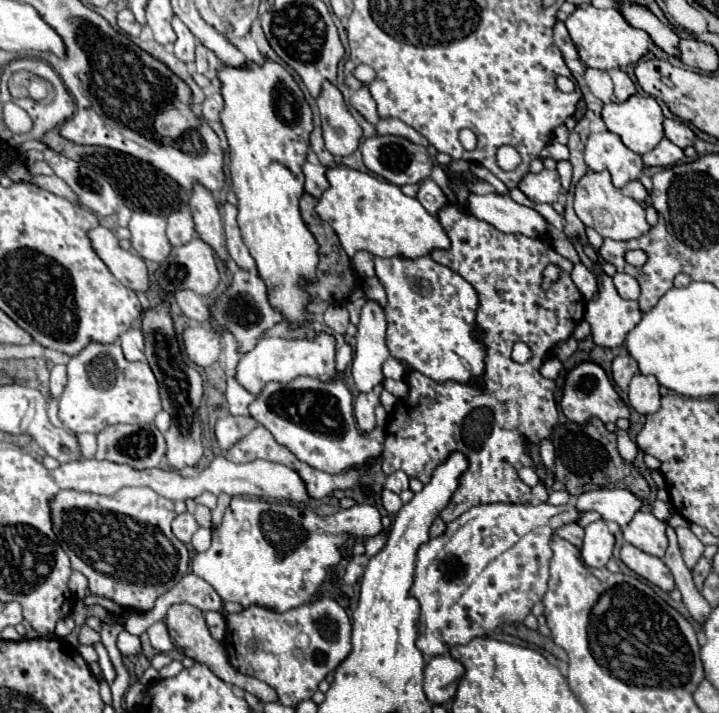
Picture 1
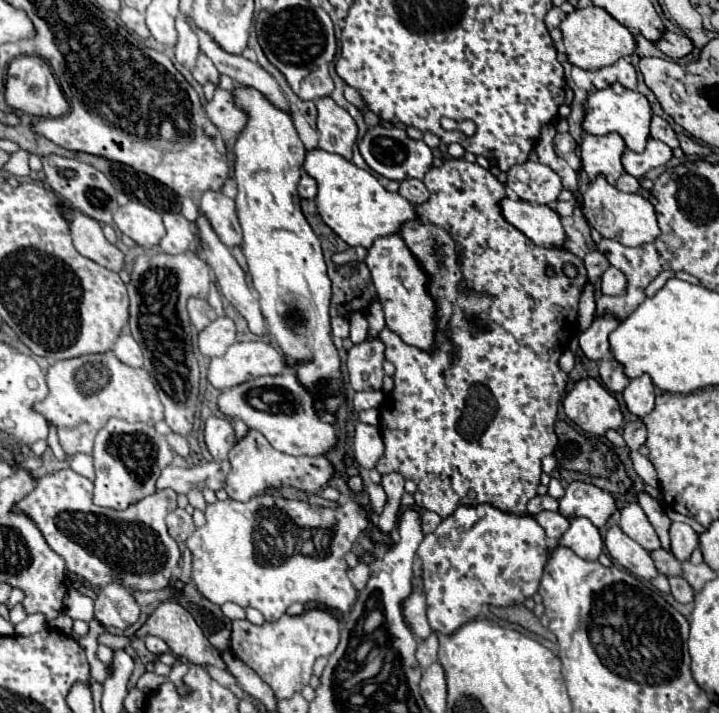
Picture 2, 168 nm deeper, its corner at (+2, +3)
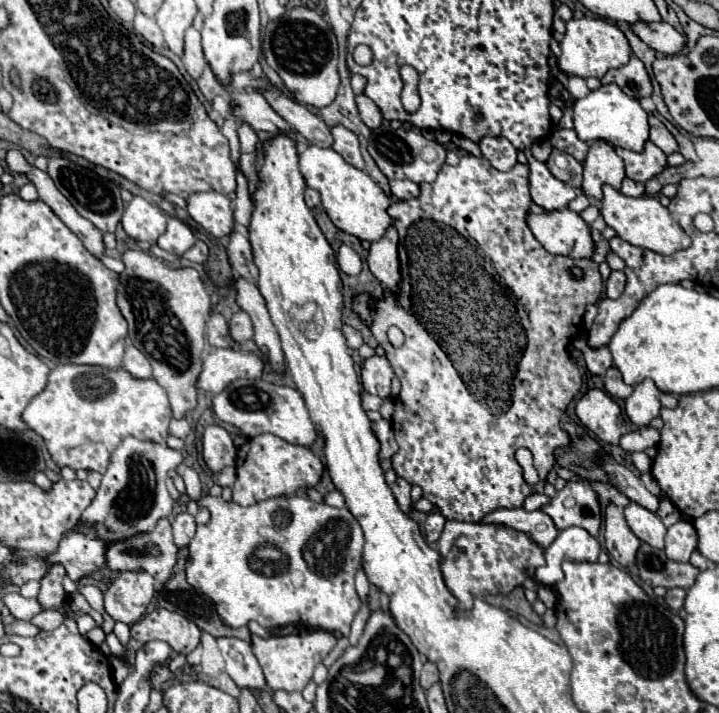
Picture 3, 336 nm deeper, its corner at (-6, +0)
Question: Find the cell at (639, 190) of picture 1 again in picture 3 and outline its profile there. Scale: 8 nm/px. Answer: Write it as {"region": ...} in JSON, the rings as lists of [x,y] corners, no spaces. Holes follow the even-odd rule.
{"region":[[[624,178],[620,192],[626,194],[626,196],[642,196],[644,194],[644,184],[642,182],[634,182],[630,178]]]}

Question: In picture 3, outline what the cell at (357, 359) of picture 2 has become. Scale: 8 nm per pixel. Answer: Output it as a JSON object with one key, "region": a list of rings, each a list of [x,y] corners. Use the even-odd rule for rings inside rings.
{"region":[[[372,356],[362,362],[360,380],[366,392],[376,394],[380,398],[388,398],[392,378],[394,378],[394,370],[386,360],[386,356]]]}

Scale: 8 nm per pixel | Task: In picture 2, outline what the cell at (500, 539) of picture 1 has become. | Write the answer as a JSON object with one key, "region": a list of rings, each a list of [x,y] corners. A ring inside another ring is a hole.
{"region":[[[476,505],[476,507],[458,507],[450,517],[442,519],[434,533],[426,535],[418,547],[418,555],[422,559],[422,581],[424,593],[428,601],[428,623],[434,633],[418,643],[416,659],[422,669],[430,667],[436,661],[438,651],[438,633],[454,633],[458,625],[480,617],[482,605],[518,605],[524,603],[526,597],[532,597],[538,591],[542,569],[548,561],[548,545],[542,527],[530,515],[514,515],[502,513],[492,505]]]}

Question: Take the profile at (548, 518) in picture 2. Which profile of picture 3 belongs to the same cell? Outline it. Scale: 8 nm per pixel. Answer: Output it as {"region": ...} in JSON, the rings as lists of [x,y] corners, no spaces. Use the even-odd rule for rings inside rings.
{"region":[[[524,508],[494,510],[482,522],[506,524],[514,530],[526,532],[542,548],[548,548],[554,542],[554,536],[558,536],[558,532],[560,532],[558,528],[554,528],[554,522],[550,520],[550,516],[546,516],[542,510],[536,510],[536,512],[528,512]]]}

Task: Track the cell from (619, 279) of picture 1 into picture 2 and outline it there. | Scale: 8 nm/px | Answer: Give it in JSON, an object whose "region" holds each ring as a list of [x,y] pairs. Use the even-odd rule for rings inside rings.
{"region":[[[610,267],[608,271],[604,271],[602,279],[600,279],[600,289],[604,295],[618,295],[622,293],[622,289],[626,289],[626,277],[620,269]]]}

